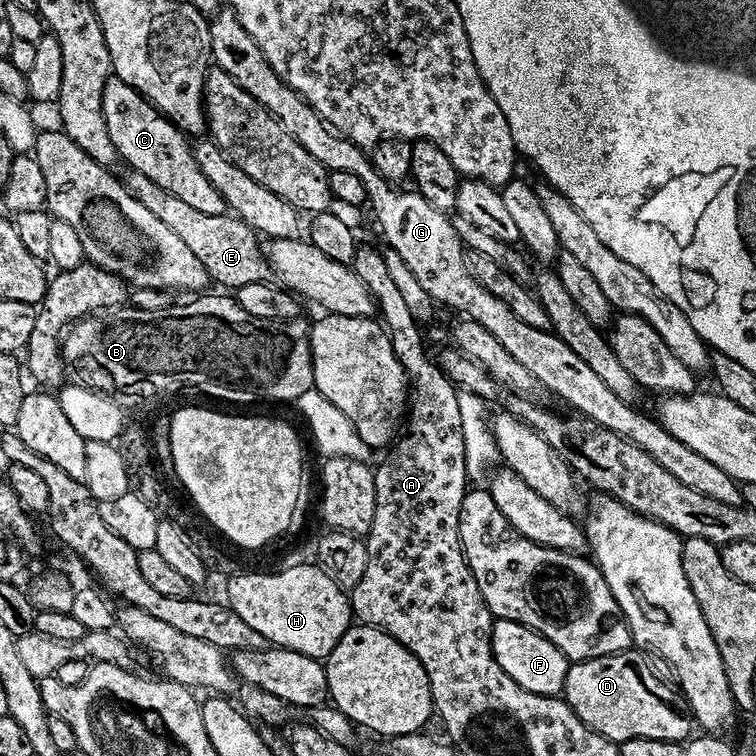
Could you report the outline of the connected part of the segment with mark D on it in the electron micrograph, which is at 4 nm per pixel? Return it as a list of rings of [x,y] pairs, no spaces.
[[[639,650],[615,652],[612,656],[573,663],[564,683],[563,699],[586,727],[601,732],[607,740],[662,738],[687,741],[693,735],[692,711],[679,691],[652,669],[651,663],[653,661]]]

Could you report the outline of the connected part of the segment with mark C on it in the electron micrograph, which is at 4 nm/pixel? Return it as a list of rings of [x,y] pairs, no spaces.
[[[115,74],[108,77],[106,90],[102,94],[102,114],[119,159],[125,160],[131,171],[146,174],[150,182],[158,182],[162,190],[170,190],[174,198],[182,198],[182,202],[194,206],[194,210],[202,214],[225,215],[224,199],[198,166],[193,145],[184,141],[187,140],[185,133],[161,114],[142,93],[122,82],[122,78]]]

